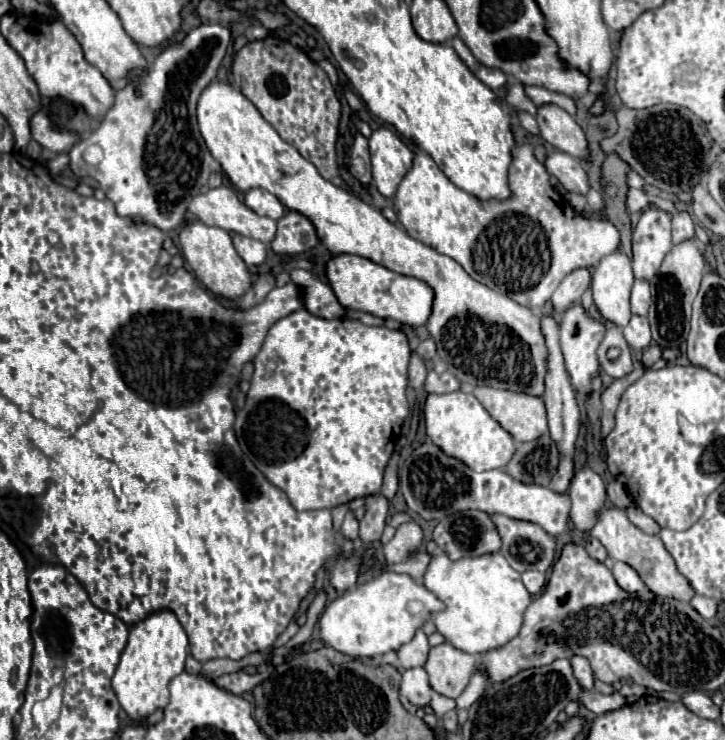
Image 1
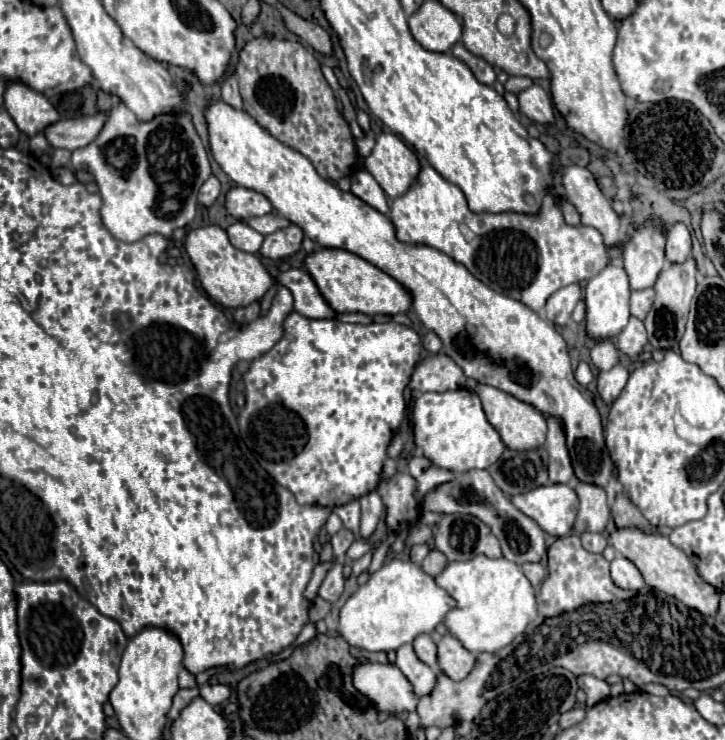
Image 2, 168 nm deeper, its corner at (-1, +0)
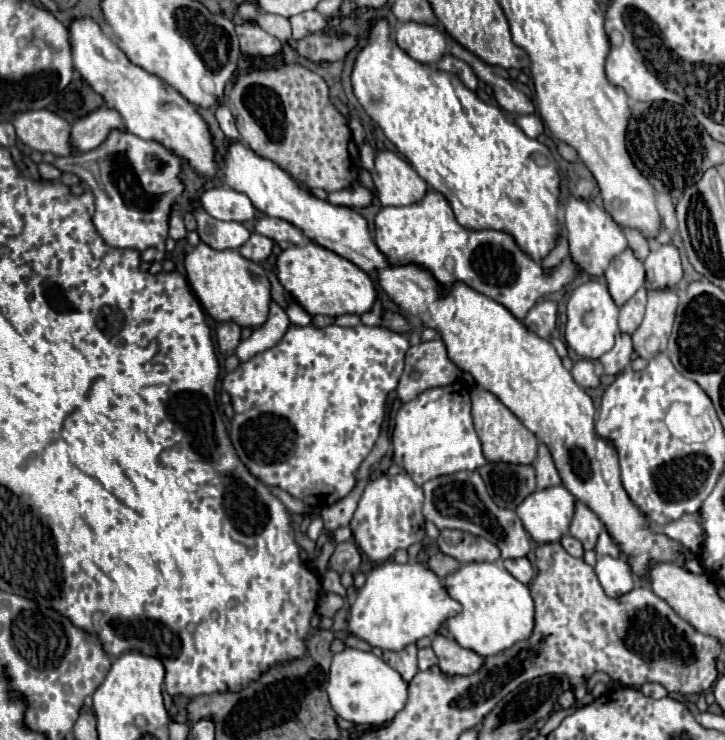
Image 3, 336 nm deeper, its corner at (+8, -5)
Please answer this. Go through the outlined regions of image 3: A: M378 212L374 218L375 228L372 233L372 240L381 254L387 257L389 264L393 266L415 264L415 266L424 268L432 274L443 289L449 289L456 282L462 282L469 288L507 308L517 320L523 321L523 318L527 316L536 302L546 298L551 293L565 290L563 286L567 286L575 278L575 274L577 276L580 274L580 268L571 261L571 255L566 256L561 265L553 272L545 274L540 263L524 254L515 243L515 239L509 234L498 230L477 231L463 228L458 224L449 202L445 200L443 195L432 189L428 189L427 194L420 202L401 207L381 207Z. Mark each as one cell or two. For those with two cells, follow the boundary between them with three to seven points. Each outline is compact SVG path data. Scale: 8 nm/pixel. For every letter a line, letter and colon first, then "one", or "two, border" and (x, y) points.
A: one

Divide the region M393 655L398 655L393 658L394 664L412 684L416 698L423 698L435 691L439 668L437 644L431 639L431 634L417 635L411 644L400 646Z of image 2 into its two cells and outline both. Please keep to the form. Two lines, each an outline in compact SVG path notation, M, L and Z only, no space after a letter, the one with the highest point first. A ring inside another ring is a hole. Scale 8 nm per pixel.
M422 633L414 638L411 647L415 651L417 658L421 663L425 663L431 667L434 672L437 672L437 644L431 639L431 634Z
M411 644L400 646L393 655L398 655L396 659L393 658L394 664L412 684L413 695L416 695L416 698L423 698L435 691L437 672L421 663Z

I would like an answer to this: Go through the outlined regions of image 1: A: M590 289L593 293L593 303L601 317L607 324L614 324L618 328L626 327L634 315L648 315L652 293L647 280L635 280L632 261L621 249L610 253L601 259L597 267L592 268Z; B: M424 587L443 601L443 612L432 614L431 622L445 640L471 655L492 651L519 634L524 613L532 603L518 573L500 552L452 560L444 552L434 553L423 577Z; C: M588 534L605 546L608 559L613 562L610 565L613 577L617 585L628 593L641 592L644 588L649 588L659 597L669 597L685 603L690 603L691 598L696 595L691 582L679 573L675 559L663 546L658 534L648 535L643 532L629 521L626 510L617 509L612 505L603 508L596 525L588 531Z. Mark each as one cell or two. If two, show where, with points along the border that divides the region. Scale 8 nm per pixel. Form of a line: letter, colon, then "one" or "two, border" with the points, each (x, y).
A: two, border (636, 280), (629, 294), (629, 308), (632, 313)
B: one
C: two, border (613, 562), (617, 560), (626, 562), (638, 574), (646, 587)

